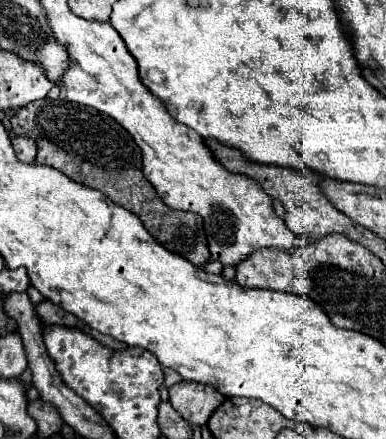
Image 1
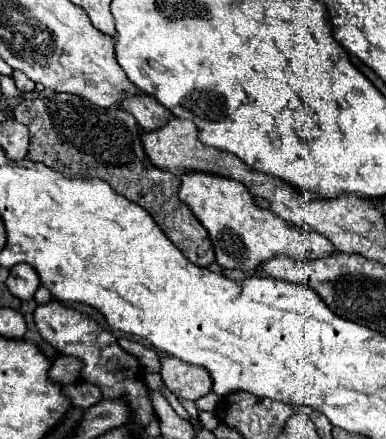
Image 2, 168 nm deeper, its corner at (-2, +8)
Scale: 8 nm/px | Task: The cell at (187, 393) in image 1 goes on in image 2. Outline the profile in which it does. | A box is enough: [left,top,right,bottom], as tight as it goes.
[161,358,211,400]

